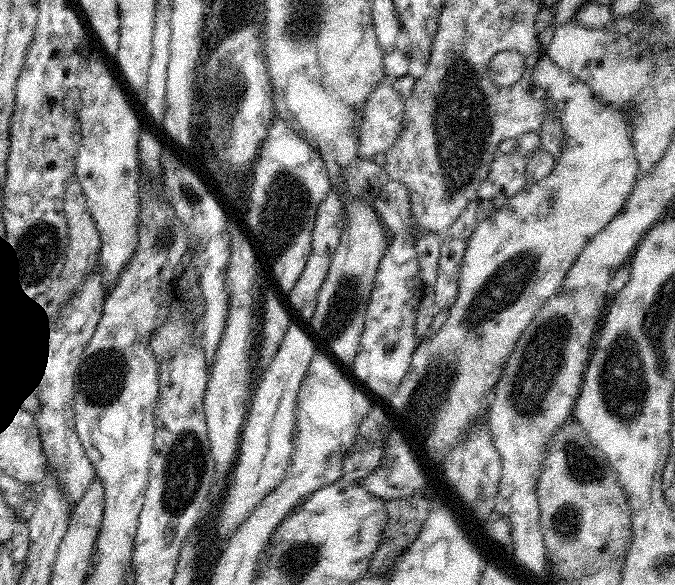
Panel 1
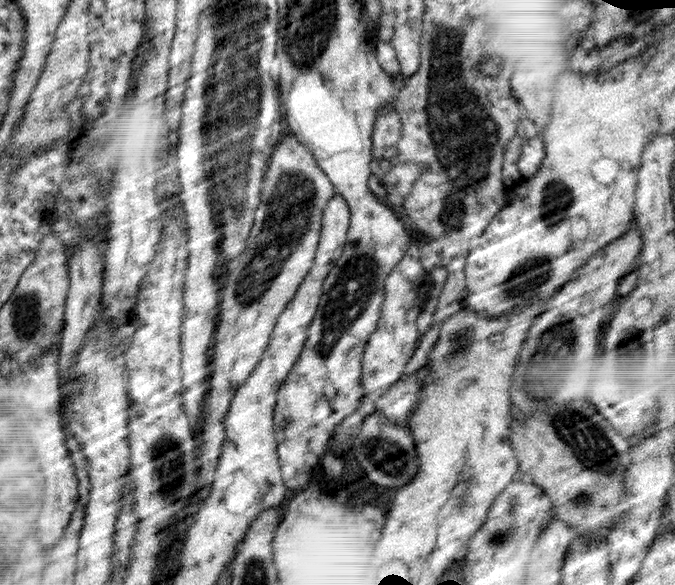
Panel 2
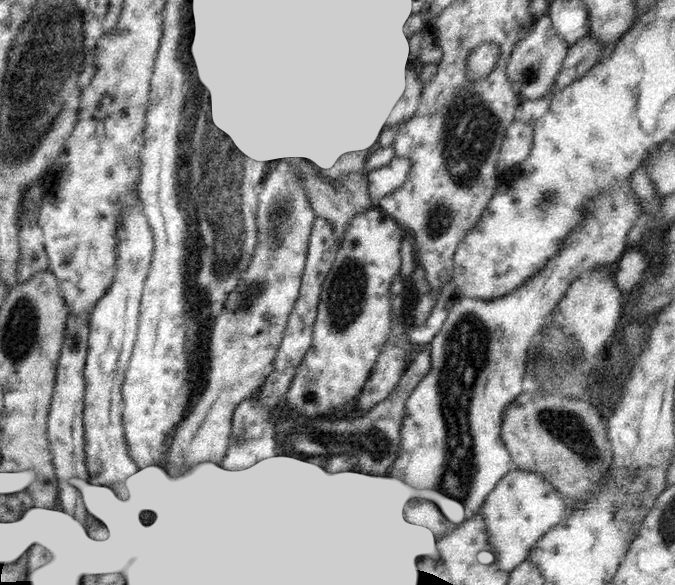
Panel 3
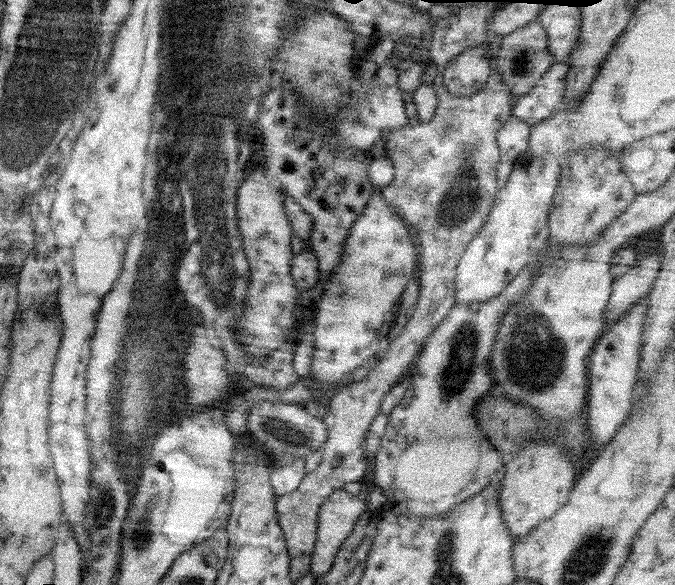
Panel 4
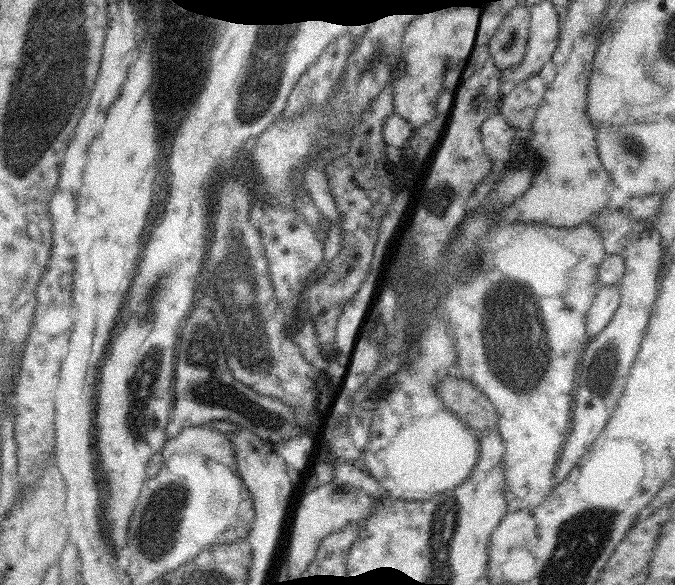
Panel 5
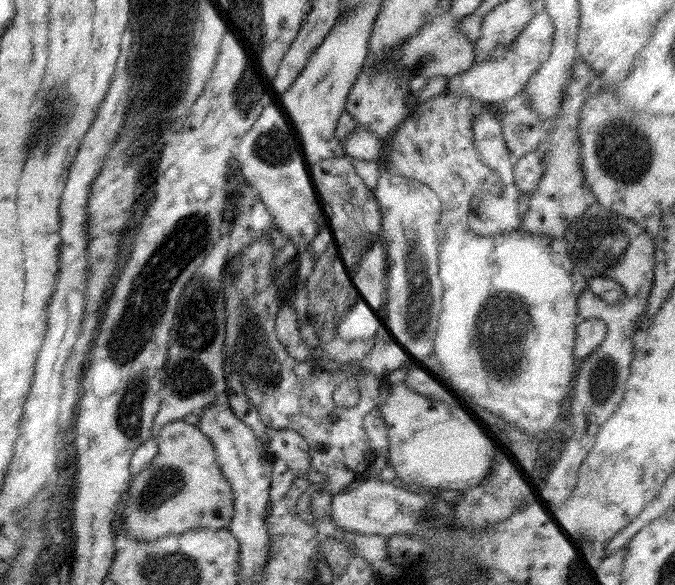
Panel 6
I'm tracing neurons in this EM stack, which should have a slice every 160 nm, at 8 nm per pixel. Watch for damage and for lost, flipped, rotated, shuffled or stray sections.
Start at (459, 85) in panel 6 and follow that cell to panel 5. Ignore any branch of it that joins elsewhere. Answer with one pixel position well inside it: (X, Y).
(544, 35)

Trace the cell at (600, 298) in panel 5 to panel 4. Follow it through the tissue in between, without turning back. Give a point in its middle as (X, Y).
(637, 283)

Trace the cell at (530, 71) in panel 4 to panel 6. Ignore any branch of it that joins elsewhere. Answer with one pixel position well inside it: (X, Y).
(501, 26)

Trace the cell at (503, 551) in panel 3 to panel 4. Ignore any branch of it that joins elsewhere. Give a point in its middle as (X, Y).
(539, 477)

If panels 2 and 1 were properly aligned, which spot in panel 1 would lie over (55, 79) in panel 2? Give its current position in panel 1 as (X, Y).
(60, 64)

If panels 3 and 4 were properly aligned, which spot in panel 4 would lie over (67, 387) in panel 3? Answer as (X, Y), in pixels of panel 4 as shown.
(70, 380)

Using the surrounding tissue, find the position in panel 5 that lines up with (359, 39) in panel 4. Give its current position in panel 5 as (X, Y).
(372, 43)

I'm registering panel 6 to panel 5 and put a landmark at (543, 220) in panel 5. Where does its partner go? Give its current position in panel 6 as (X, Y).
(542, 241)

